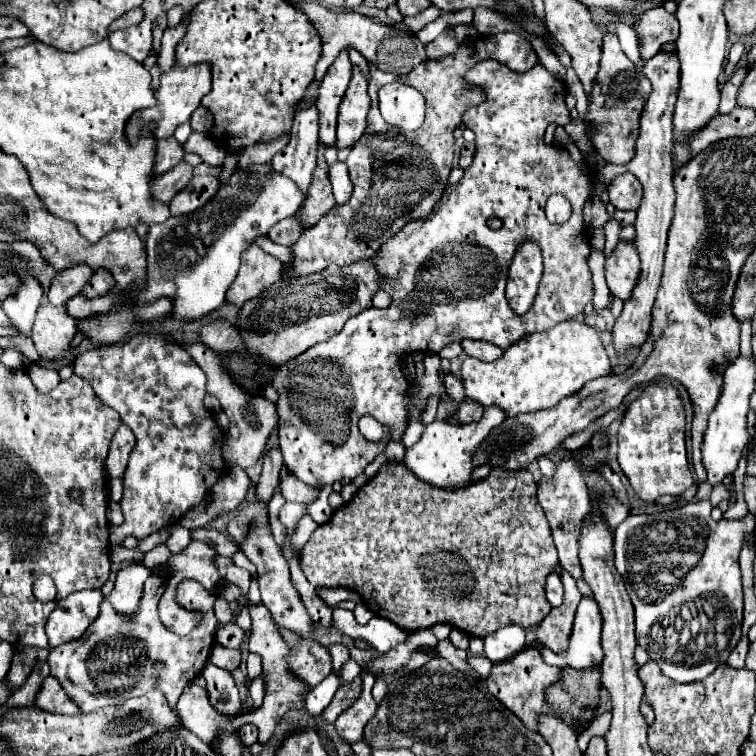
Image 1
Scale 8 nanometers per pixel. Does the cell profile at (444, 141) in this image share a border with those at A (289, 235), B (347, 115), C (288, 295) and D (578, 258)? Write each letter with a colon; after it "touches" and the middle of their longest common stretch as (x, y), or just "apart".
A: touches (297, 238)
B: touches (365, 128)
C: touches (326, 267)
D: touches (476, 85)

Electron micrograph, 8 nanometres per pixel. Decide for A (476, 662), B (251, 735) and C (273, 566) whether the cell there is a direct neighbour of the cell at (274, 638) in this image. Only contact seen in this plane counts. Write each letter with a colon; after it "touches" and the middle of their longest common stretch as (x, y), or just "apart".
A: apart
B: touches (256, 727)
C: touches (271, 614)

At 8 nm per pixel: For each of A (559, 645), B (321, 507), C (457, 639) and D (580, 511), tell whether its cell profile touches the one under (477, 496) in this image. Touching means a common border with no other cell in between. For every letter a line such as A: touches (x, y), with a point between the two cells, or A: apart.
A: touches (544, 617)
B: touches (328, 517)
C: touches (462, 630)
D: touches (548, 523)

